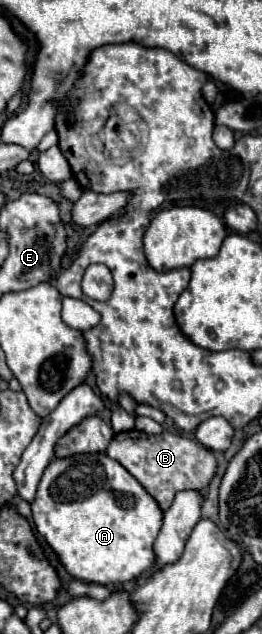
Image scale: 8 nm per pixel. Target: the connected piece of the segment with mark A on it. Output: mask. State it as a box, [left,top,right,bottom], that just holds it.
[31,454,163,586]

